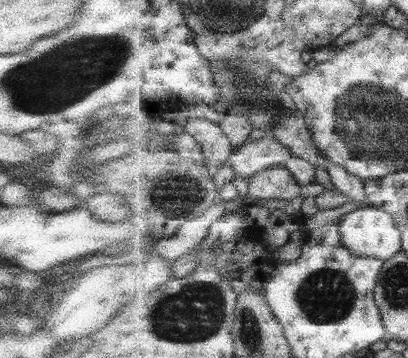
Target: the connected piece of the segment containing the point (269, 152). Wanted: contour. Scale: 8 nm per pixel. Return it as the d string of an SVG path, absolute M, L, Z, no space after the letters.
M275 136L250 140L229 158L229 162L237 177L251 180L259 172L272 167L284 166L288 160L296 156L292 148L284 146Z

